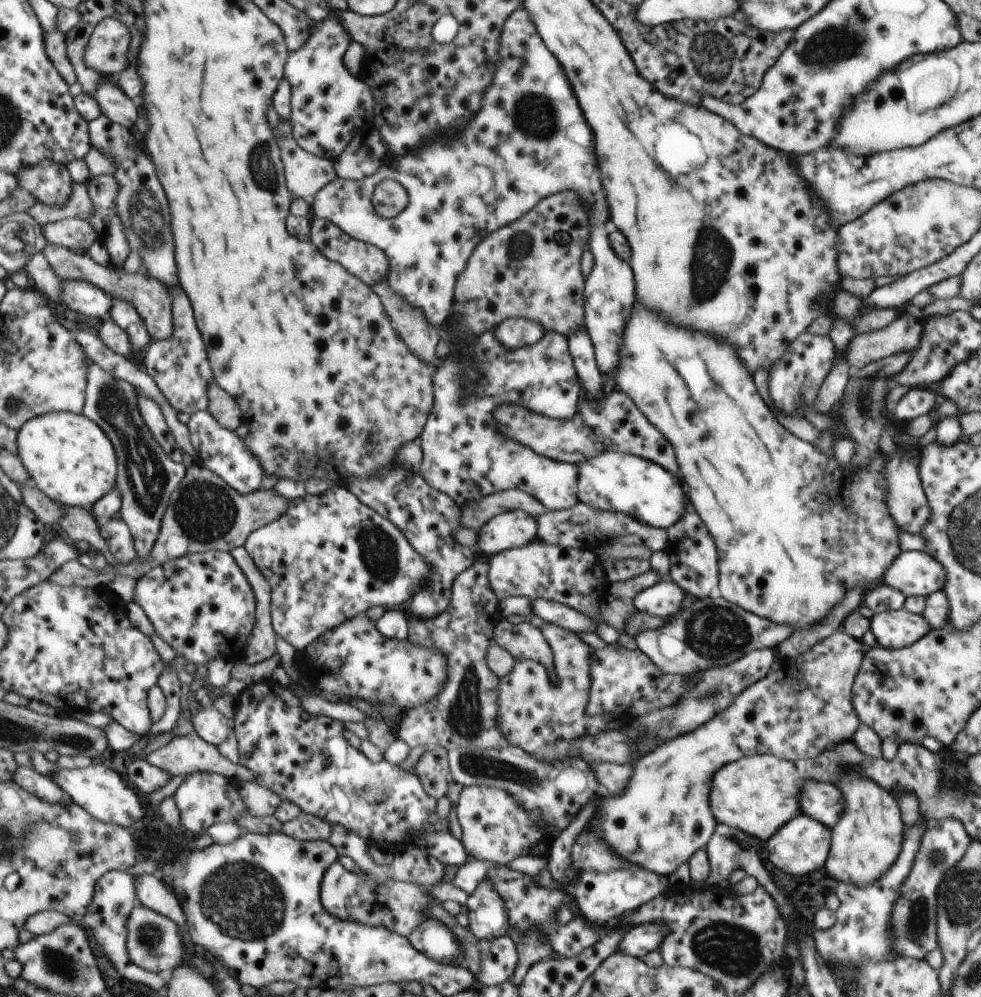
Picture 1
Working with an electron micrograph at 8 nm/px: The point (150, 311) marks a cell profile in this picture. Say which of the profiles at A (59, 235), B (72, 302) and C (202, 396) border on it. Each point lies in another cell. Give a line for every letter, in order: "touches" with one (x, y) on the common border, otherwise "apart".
A: touches (65, 247)
B: touches (93, 285)
C: touches (173, 322)

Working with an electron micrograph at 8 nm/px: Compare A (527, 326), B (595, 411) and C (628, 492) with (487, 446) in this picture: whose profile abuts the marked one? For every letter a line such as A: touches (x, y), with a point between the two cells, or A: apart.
A: touches (515, 347)
B: touches (526, 409)
C: touches (574, 483)

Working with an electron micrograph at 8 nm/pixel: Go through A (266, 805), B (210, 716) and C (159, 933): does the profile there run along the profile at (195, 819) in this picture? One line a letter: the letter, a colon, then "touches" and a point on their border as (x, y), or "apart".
A: touches (242, 798)
B: apart
C: apart

